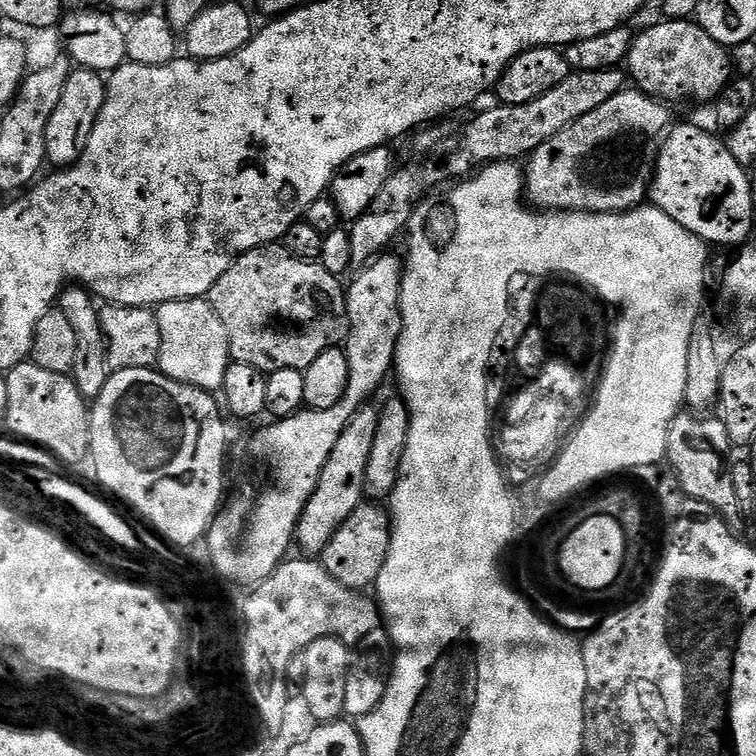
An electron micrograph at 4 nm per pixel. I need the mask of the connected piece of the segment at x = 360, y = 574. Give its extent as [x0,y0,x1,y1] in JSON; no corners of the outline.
[322,502,392,590]

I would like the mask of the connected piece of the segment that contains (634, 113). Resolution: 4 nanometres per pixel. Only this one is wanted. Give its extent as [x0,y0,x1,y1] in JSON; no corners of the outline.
[523,90,673,212]

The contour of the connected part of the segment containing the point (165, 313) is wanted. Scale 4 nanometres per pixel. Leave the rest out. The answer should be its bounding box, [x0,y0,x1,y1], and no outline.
[154,299,230,392]

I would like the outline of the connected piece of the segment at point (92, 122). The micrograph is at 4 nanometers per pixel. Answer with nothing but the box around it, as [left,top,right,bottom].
[44,68,107,169]

